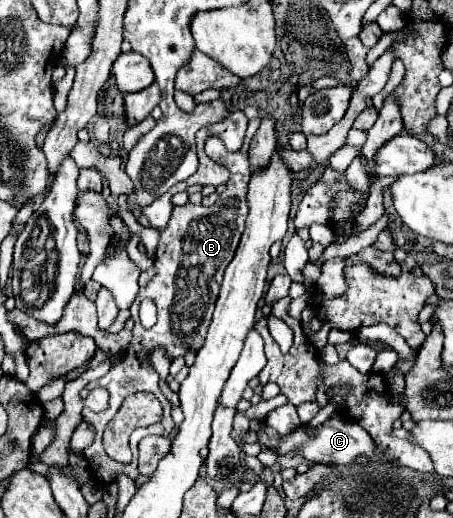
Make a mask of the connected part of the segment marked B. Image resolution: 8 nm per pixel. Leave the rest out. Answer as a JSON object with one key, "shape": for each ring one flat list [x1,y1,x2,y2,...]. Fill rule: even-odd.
{"shape":[[259,118,249,120,244,144,234,154,228,152,226,146,218,138,206,140,206,154,214,162,228,168,228,172,230,172,230,180,226,182,226,190,218,196,216,204,212,204,210,208,204,208,200,204,184,204,184,206,174,208,168,226,160,232,160,244,158,244,158,250,156,250,156,256,154,256,156,276,144,288,140,288,136,302,130,308,134,328,132,328,132,340,130,340,126,352,120,356,122,362,112,366,106,376,86,384,86,388,80,392,82,400,96,386,104,386,110,392,110,406,108,406,106,412,96,414,88,408,82,410,82,418,92,422,94,428,96,428,96,440,90,448,84,450,84,456,90,460,90,472,92,472,92,478,96,480,98,488,106,488,110,482,116,482,118,474,126,474,130,480,136,480,140,476,138,462,132,460,126,466,118,464,102,448,104,428,116,416,116,412,120,410,126,396,136,394,136,392,154,392,154,396,160,400,160,404,164,408,164,426,166,426,164,434,168,436,174,428,174,422,172,422,172,416,170,416,172,406,158,388,158,372,150,364,150,354,156,348,164,348,168,358,174,360,178,356,184,356,188,350,198,352,200,346,204,346,206,330,212,322,214,302,218,298,218,290,220,290,220,282,224,278,224,270,232,262,234,252,236,252,238,242,240,242,240,236,244,232,244,222,246,222,246,216,248,216,246,192,248,192,248,180,250,180,248,146,250,146,260,123],[142,296,150,296,158,306,158,322,150,330,144,330,140,320,138,320,138,306,140,306]]}

